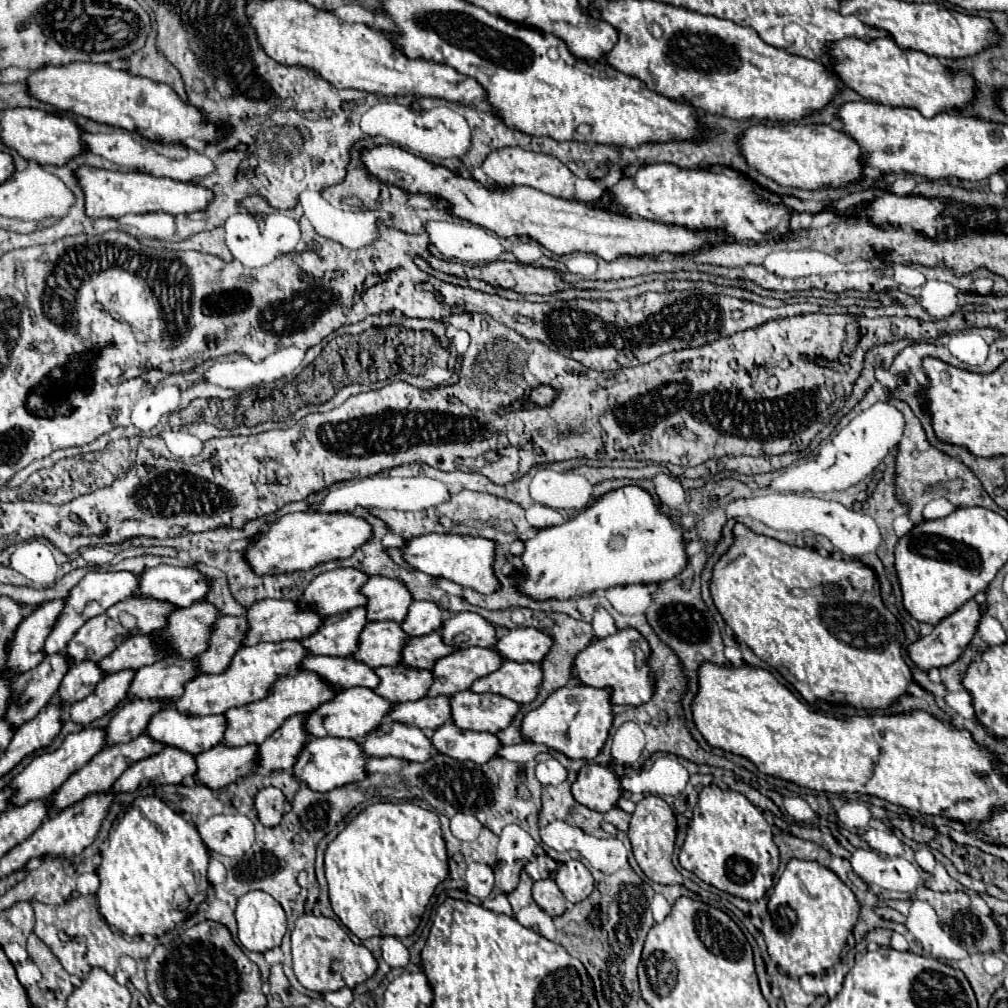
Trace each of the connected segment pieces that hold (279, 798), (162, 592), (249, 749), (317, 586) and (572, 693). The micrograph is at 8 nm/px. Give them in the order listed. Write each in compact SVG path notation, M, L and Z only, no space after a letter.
M273 786L261 788L259 794L255 796L255 810L263 826L269 826L269 828L277 826L281 822L283 808L285 808L285 796L281 790Z
M157 566L149 568L139 576L139 586L135 594L143 598L157 598L159 602L173 602L173 606L191 606L203 598L209 582L199 570Z
M217 744L211 750L205 750L195 756L195 780L211 790L221 790L237 778L247 776L255 768L255 758L255 744L239 748L227 748L225 744Z
M337 568L323 572L311 580L303 598L297 602L301 610L317 610L321 616L333 616L363 606L367 600L359 592L367 576L355 568Z
M571 684L555 690L549 698L535 710L529 710L521 724L521 738L533 744L543 744L555 752L561 752L567 758L593 760L605 740L613 722L611 712L611 690L609 688L591 688L583 684Z

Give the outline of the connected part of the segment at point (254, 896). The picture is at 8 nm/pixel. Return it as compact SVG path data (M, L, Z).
M261 890L247 892L239 898L235 918L239 928L239 942L245 950L251 952L267 952L277 948L283 934L287 932L281 904L271 894Z

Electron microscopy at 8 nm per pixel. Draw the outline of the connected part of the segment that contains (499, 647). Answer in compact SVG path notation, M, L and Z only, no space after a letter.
M513 628L503 634L493 650L511 662L541 662L551 646L551 638L535 628Z

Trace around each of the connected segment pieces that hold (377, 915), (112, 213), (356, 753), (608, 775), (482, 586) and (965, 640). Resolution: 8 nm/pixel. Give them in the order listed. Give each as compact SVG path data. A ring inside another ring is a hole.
M411 802L367 806L327 846L325 876L333 912L359 940L413 934L435 886L449 876L437 814Z
M79 166L75 172L79 186L85 194L85 212L89 218L117 218L125 214L145 214L145 212L167 212L167 214L189 214L193 210L203 210L213 194L207 188L193 186L187 182L177 182L171 178L157 178L143 172L113 172L91 166Z
M311 738L301 748L295 760L293 776L315 792L329 792L333 788L359 782L365 778L361 744L357 740L345 740L345 738Z
M587 762L577 772L577 778L571 786L571 794L579 804L587 806L589 810L607 812L615 806L621 796L619 778L605 766Z
M423 534L409 538L403 546L403 560L429 576L441 576L455 584L461 584L465 588L473 588L481 594L489 594L499 588L499 582L493 576L493 542L485 538L471 538L471 536L459 536L459 534Z
M969 600L969 602L963 604L959 610L955 610L955 612L949 614L947 618L943 618L943 620L933 628L931 634L921 636L917 642L913 642L911 646L907 646L907 652L909 652L909 658L913 660L913 664L915 664L921 672L929 672L931 668L941 668L941 666L953 664L953 662L961 656L961 652L965 650L965 646L971 642L981 614L983 614L983 612L981 612L981 606L979 606L975 600Z

